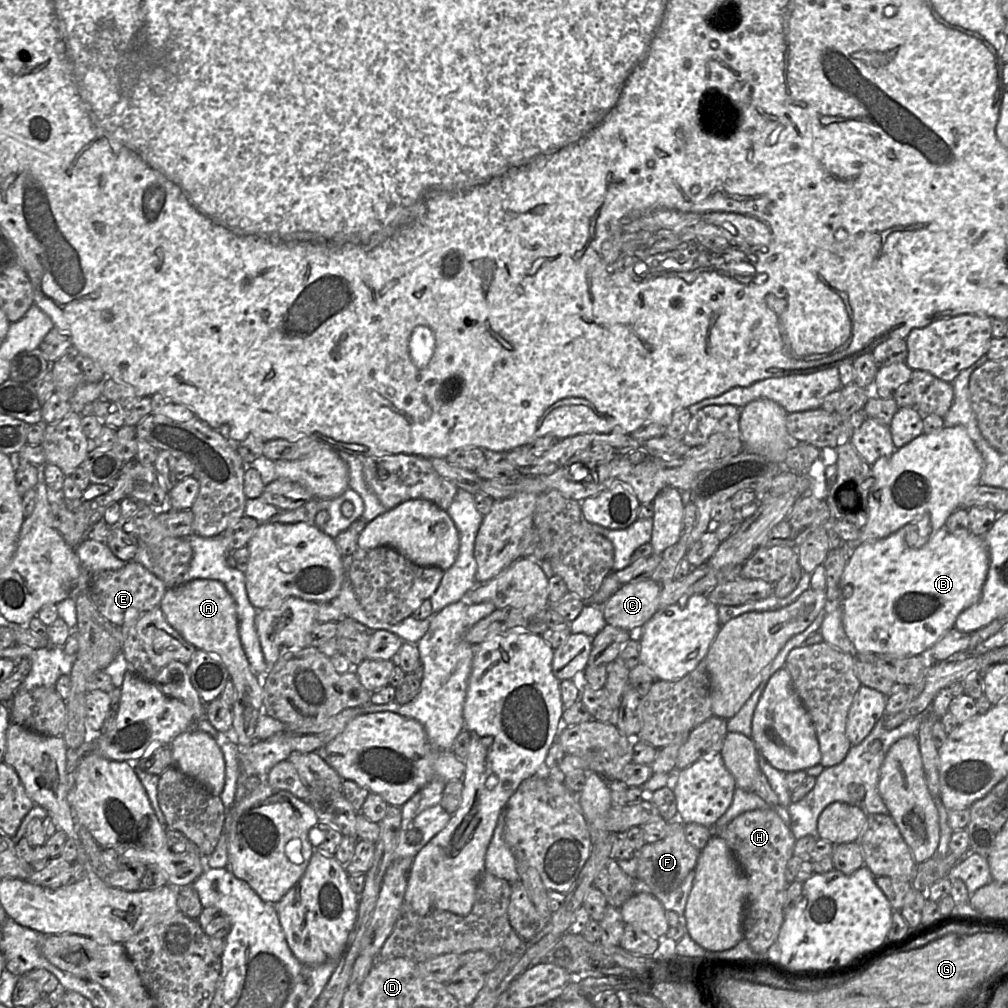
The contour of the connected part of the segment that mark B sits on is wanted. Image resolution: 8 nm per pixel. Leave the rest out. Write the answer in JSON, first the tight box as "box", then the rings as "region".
{"box":[839,523,989,657],"region":[[[908,523],[908,525],[906,524],[905,527],[900,528],[893,534],[883,539],[864,543],[851,552],[839,583],[839,604],[842,611],[844,630],[857,653],[888,654],[897,655],[899,657],[923,655],[945,632],[954,627],[958,615],[975,604],[981,597],[989,565],[988,550],[983,536],[976,536],[971,533],[969,535],[955,535],[945,527],[942,527],[931,536],[925,545],[920,548],[911,548],[907,545],[905,536],[908,531],[916,527],[917,526]]]}

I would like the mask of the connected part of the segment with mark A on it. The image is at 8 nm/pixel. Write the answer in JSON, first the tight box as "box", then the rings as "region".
{"box":[159,579,263,746],"region":[[[195,579],[167,589],[159,607],[169,624],[196,649],[218,653],[224,662],[229,680],[235,686],[235,700],[231,706],[233,734],[229,740],[238,746],[248,746],[256,741],[257,719],[263,713],[262,679],[252,670],[242,647],[236,604],[225,585],[214,579]]]}

